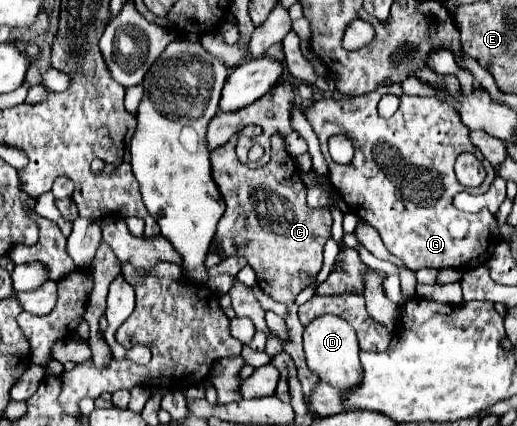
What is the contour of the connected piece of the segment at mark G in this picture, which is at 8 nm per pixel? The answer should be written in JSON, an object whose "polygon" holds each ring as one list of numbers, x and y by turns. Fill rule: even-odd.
{"polygon":[[390,85,358,97,314,101,304,113,320,139,324,159,330,167,330,181,338,195,346,201,350,213,376,227,386,249,408,269,444,269,456,263,454,269,468,271,490,259,500,241,498,221,488,209,478,213,454,209,454,195,466,191,454,175,454,161,460,153,468,151,484,165,486,181,476,189,468,189,472,195,486,193,496,179,496,171,470,143,468,127,460,123,452,107,432,97,406,95,400,85],[386,93,400,97,400,107,390,119,382,119,376,109],[334,133,344,133,352,139,354,161,350,165,338,165,330,159,328,137]]}

